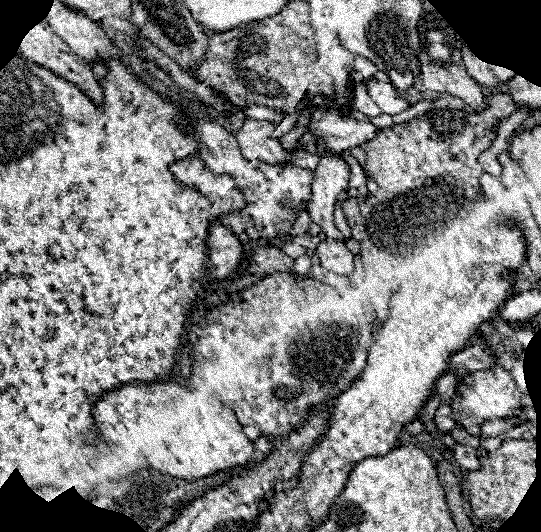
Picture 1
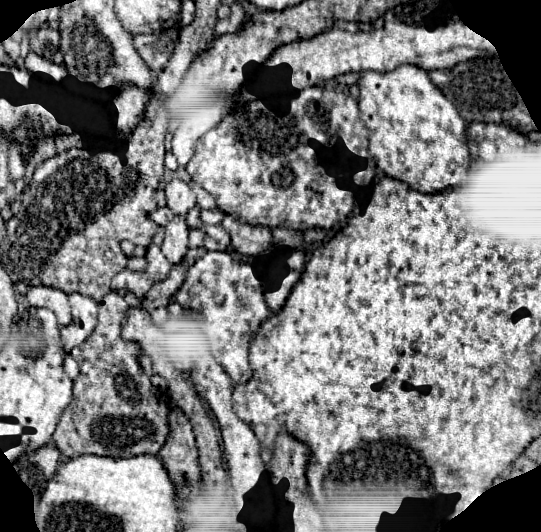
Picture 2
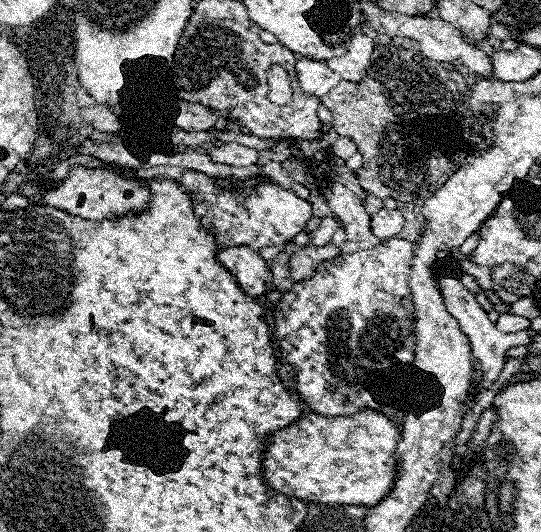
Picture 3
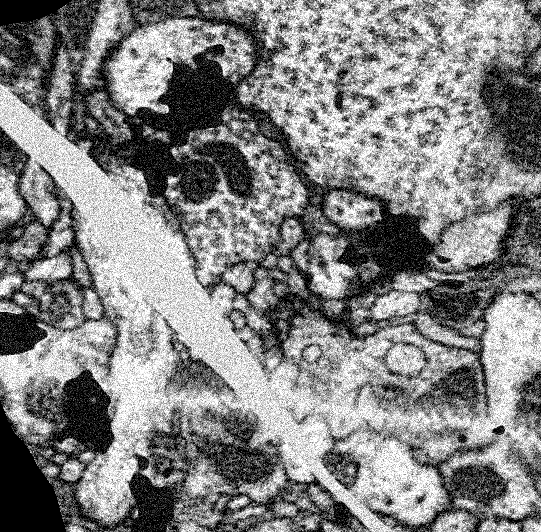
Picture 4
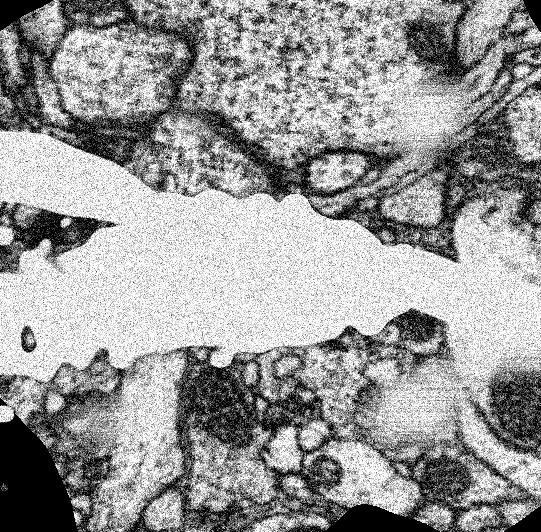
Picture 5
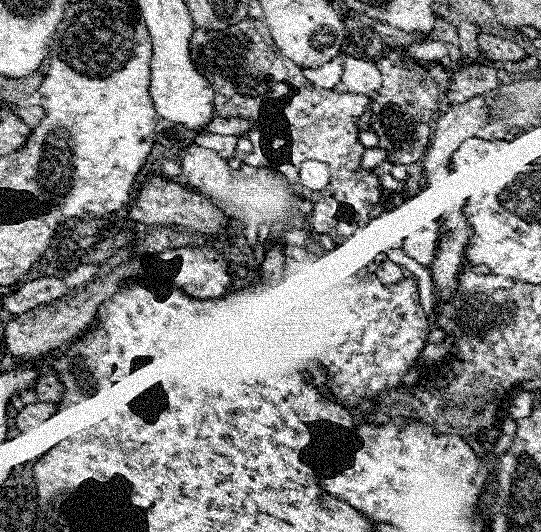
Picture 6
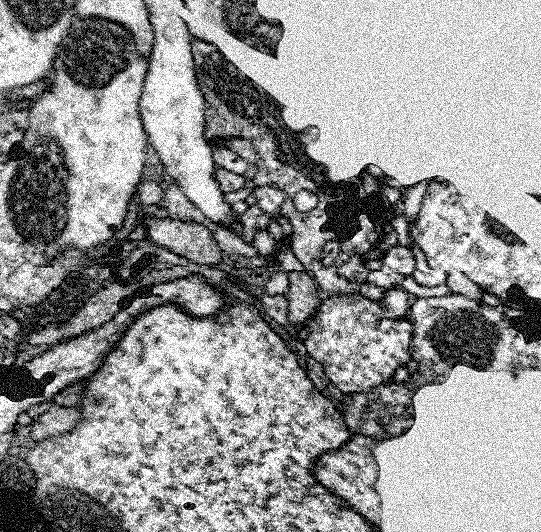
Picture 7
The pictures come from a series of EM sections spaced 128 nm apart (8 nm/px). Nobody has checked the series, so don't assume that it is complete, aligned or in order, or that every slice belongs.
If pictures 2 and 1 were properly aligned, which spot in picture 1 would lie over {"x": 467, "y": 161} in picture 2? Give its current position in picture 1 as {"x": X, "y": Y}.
{"x": 113, "y": 440}

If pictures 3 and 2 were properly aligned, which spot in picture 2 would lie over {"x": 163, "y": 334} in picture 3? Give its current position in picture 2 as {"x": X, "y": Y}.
{"x": 382, "y": 328}

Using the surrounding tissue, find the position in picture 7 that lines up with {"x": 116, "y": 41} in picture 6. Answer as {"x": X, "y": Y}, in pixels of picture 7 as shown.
{"x": 116, "y": 43}

